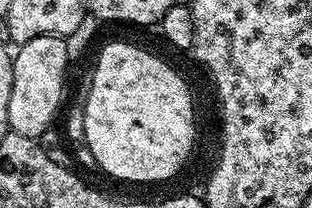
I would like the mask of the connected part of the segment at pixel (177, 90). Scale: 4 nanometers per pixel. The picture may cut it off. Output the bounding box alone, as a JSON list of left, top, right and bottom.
[82,41,196,181]

